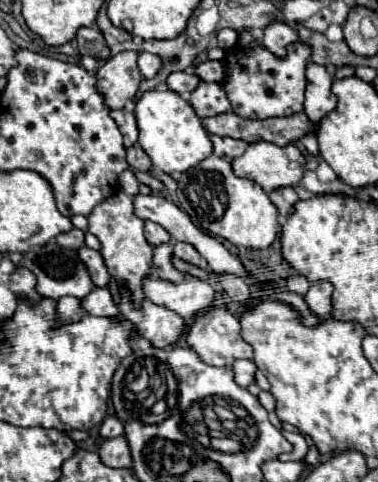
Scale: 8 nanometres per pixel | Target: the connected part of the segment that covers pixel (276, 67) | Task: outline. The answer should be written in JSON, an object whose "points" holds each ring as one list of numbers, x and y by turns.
{"points":[[250,29,238,33,236,49,226,53,224,61,224,79,222,89,226,91,232,111,248,119,266,119,266,117,286,117,300,113,304,109,304,87,306,87,306,63,312,57,312,47,304,41,288,45,284,57,272,55,258,39,252,37]]}

